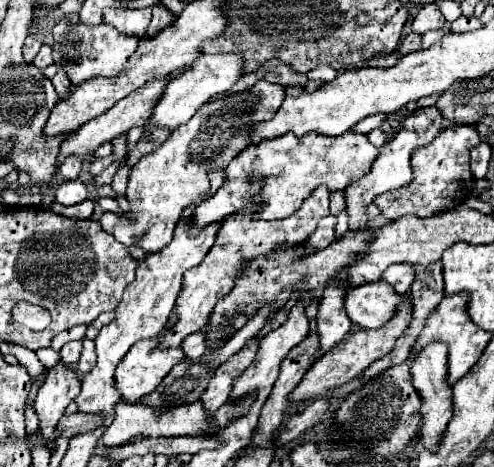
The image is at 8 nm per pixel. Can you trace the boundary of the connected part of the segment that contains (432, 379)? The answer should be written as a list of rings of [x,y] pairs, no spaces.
[[[433,342],[433,344],[425,346],[423,352],[419,352],[419,356],[415,358],[415,364],[411,366],[411,382],[423,398],[423,404],[421,404],[421,414],[423,414],[423,428],[421,430],[423,432],[419,434],[419,438],[423,440],[423,444],[429,450],[437,448],[439,436],[443,434],[443,430],[453,414],[451,388],[447,386],[445,376],[447,376],[447,346],[443,346],[441,342]]]

